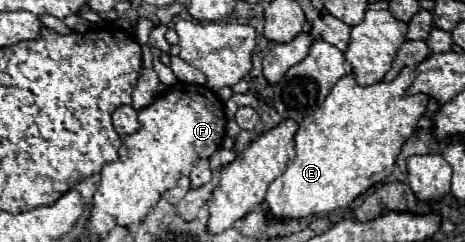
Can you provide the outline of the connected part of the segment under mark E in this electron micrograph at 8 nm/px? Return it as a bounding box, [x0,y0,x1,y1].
[265,67,429,221]

